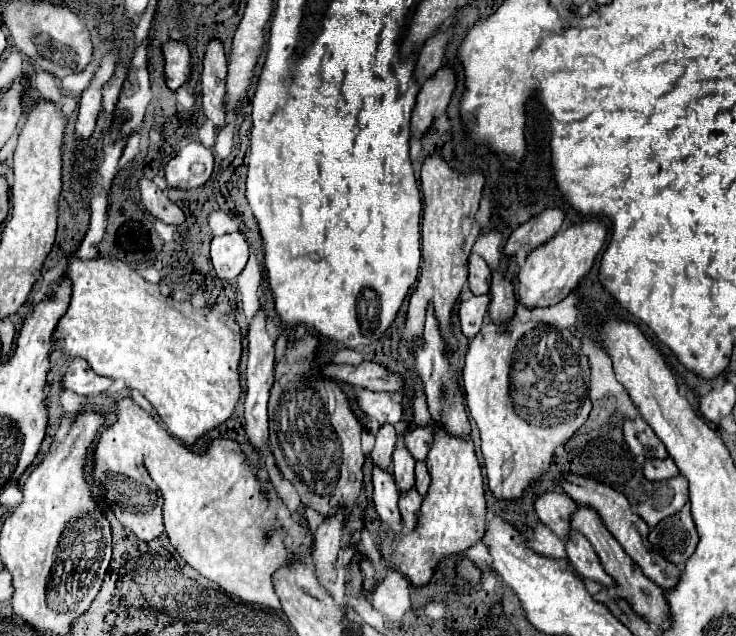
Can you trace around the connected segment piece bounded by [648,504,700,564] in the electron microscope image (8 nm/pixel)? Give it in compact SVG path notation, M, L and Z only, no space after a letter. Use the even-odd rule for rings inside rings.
M686 504L676 516L666 518L656 528L652 528L648 538L654 550L668 562L686 562L694 554L696 544L700 540L690 514L690 504Z

